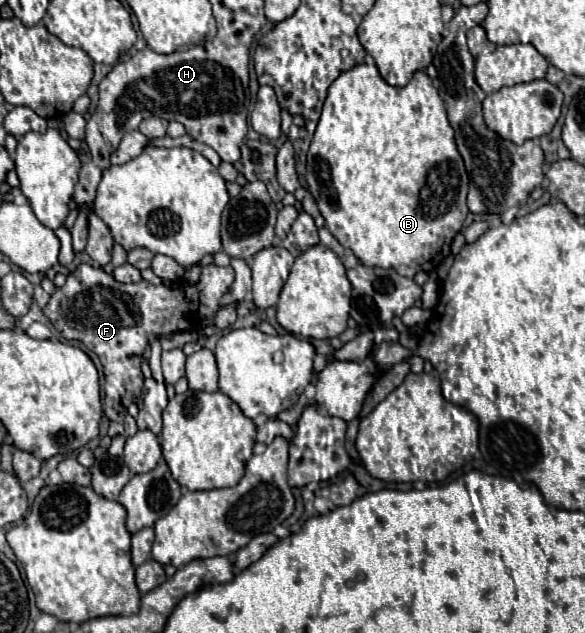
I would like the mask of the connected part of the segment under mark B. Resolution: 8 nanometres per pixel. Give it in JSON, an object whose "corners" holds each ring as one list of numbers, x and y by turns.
{"corners":[[356,65,348,71,344,71,328,89,328,97,324,101,324,109,316,127,316,133,312,137,310,149,308,149,308,169,306,169,306,183,308,189,312,193,312,197,316,199,316,205,322,213,322,217,326,219,326,227,330,229,330,233,340,241,340,245,352,249,352,253,364,263,364,265,376,265,382,269,394,269,404,277,414,277,418,271,434,271,442,265,442,261,450,255,450,245,454,235,462,229,462,223,468,215,468,207,466,207,466,193,468,193,468,173,464,169,462,157,456,149,454,143,454,129,448,123,446,117,446,109,444,109,444,101,438,95,438,89,432,87,430,77,424,71,414,73,414,77,410,79,410,83,406,87,392,87,388,85,376,65]]}

